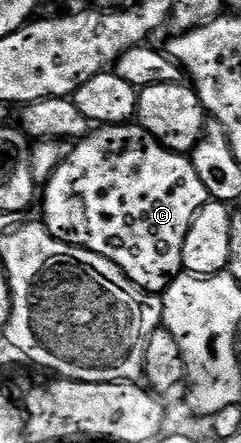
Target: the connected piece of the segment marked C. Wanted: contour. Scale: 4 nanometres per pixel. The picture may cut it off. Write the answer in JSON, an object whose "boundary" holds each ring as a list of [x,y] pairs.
{"boundary":[[[137,122],[128,124],[103,124],[95,127],[93,130],[87,131],[81,140],[74,144],[72,154],[68,154],[68,158],[64,158],[64,162],[56,170],[56,174],[52,174],[52,178],[47,180],[44,185],[44,191],[41,193],[40,204],[42,200],[42,216],[46,228],[57,240],[63,240],[69,244],[75,244],[77,248],[87,248],[96,254],[100,254],[104,258],[108,258],[116,266],[120,266],[120,270],[127,276],[137,288],[142,288],[145,292],[151,294],[161,294],[165,292],[166,287],[174,280],[179,272],[183,271],[182,259],[184,258],[184,238],[188,238],[188,230],[192,226],[192,222],[205,204],[210,203],[210,195],[204,186],[204,182],[200,182],[200,174],[196,174],[194,169],[194,161],[189,155],[181,152],[173,152],[171,148],[165,148],[162,141],[156,139],[149,130],[143,128]]]}

